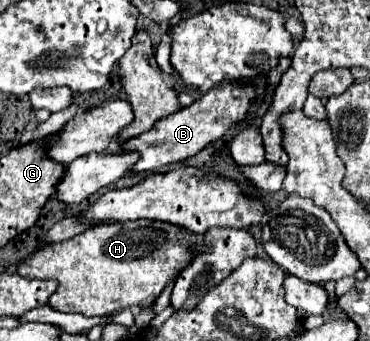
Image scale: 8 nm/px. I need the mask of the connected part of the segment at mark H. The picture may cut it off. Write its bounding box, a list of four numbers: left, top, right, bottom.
[17,221,197,313]

